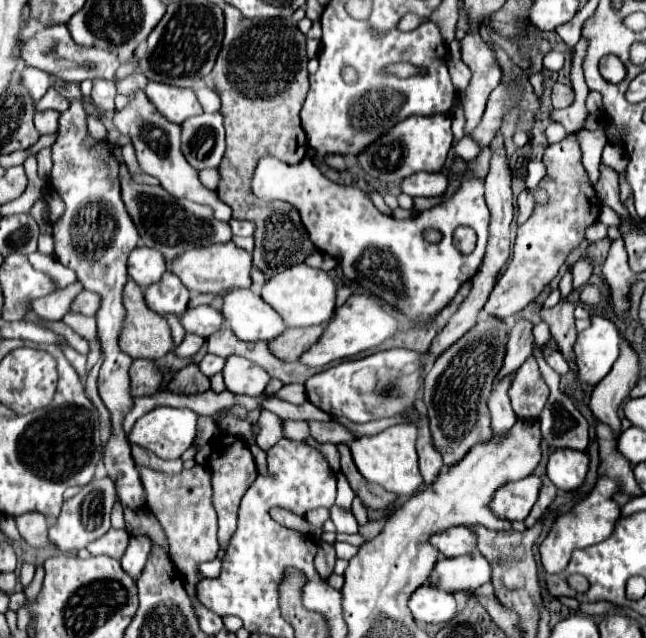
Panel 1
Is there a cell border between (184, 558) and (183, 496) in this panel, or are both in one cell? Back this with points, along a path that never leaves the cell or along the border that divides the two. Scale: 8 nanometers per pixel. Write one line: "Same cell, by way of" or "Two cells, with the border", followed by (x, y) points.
Same cell, by way of (182, 544)

